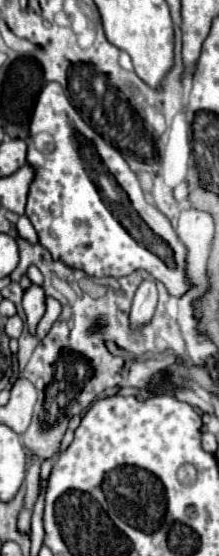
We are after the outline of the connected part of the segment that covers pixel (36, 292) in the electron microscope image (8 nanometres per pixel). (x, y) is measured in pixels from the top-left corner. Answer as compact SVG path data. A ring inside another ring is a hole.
M31 285L25 295L23 295L23 309L27 315L27 327L29 333L35 335L37 333L37 323L41 321L43 313L45 313L45 293L41 287Z

